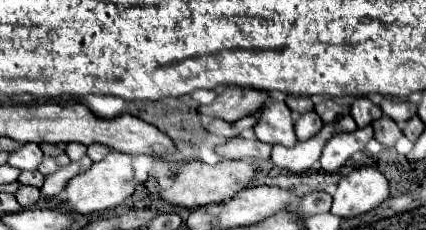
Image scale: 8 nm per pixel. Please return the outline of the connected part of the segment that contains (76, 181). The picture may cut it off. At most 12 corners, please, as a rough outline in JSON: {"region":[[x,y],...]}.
{"region":[[111,151],[69,181],[73,213],[121,205],[137,185],[131,155]]}

